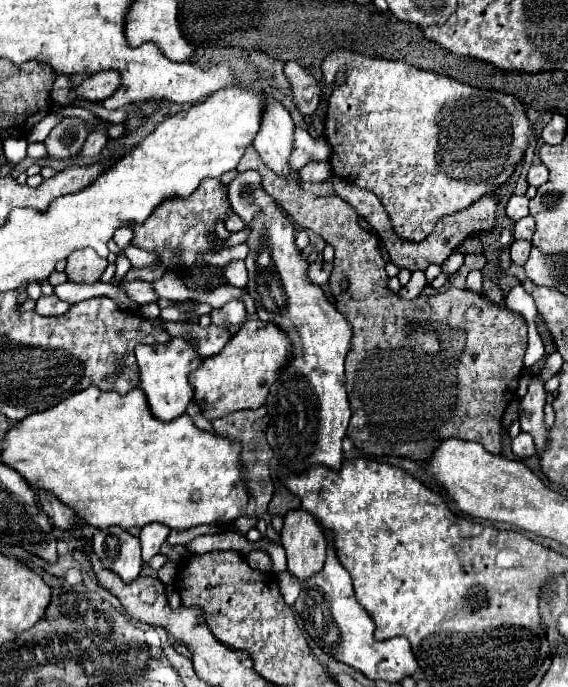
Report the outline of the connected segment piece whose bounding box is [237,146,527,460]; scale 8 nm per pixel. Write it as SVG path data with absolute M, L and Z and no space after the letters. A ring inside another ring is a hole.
M249 146L245 150L245 156L241 158L241 164L237 166L237 172L247 172L247 170L257 170L261 174L261 188L293 218L293 222L297 222L301 228L313 230L315 234L319 234L327 244L331 244L335 248L335 262L333 262L333 272L329 276L329 290L331 296L335 298L335 308L351 322L353 326L353 342L355 346L351 348L351 352L347 354L345 360L345 374L347 374L347 394L349 394L349 404L351 404L351 422L349 422L349 430L347 436L353 440L353 444L369 456L397 456L397 458L411 458L411 460L425 460L431 456L433 448L437 444L441 444L441 440L447 438L463 438L463 440L475 440L479 444L483 444L483 448L491 454L501 454L501 446L503 446L503 428L501 428L501 416L507 408L507 404L517 396L517 382L523 370L523 356L527 350L527 324L521 318L521 324L515 324L515 316L495 304L491 304L485 296L477 296L469 290L459 290L459 288L447 288L439 294L427 296L423 298L417 296L413 300L403 300L399 294L393 294L387 288L387 274L385 274L385 262L381 258L379 252L379 242L373 234L369 234L367 230L363 230L357 222L357 212L353 210L353 206L349 202L345 202L343 198L339 198L337 194L333 196L313 196L311 192L297 188L297 184L289 184L289 180L281 180L281 176L277 176L273 170L269 170L263 160L259 158L259 154L255 152L253 146Z

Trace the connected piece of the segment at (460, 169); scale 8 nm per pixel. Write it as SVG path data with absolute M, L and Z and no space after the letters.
M335 50L331 52L325 60L323 60L323 80L331 86L331 94L327 98L327 113L325 117L324 137L327 144L331 146L331 156L329 156L329 164L335 176L339 176L341 180L347 180L351 184L357 184L359 188L367 188L371 192L375 192L375 196L381 200L381 204L385 206L389 218L391 218L391 226L397 232L397 236L401 236L403 240L409 242L421 242L425 240L433 226L437 224L437 220L441 216L453 214L457 210L463 210L467 206L471 206L475 200L479 200L485 194L491 194L493 190L497 190L515 170L515 166L519 164L519 160L523 158L527 144L529 144L529 136L531 136L531 122L525 116L523 104L509 94L503 92L495 92L495 90L481 90L481 88L473 88L467 86L463 82L457 82L453 78L447 76L439 76L435 72L427 72L421 68L415 68L407 62L393 62L393 60L383 60L383 58L371 58L371 56L361 56L349 50Z

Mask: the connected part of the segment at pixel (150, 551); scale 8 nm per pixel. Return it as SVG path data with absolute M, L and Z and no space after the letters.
M149 524L149 526L141 528L139 540L141 540L145 562L159 552L159 548L167 540L167 536L169 536L169 528L165 524Z

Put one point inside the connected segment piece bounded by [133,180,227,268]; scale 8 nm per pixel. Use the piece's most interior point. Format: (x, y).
(184, 225)

